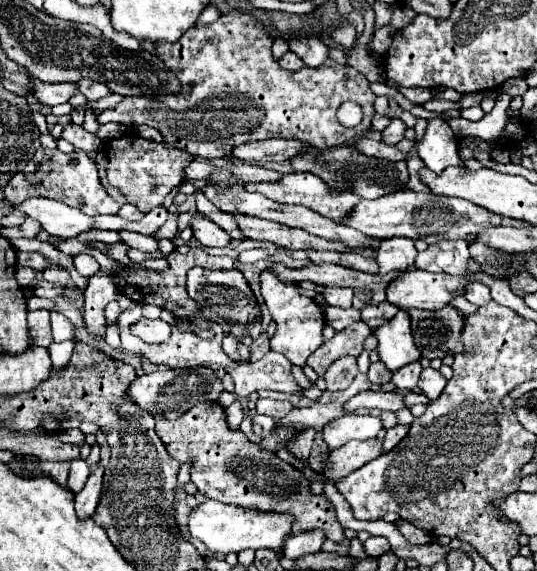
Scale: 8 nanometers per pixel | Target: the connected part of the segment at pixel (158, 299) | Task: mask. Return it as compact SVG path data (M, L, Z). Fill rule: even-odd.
M114 243L110 245L106 257L110 257L112 261L116 261L120 265L118 273L112 275L114 277L114 285L126 295L130 297L132 301L136 303L142 303L142 305L156 305L156 307L162 307L162 309L168 309L170 313L174 313L176 319L184 319L184 321L190 321L192 327L194 327L194 333L200 335L202 339L210 339L214 337L214 331L210 329L200 329L194 325L194 319L196 315L202 315L202 309L192 301L188 299L186 295L186 273L188 269L192 267L206 267L206 269L234 269L234 259L232 257L212 257L208 253L204 253L202 249L190 249L186 255L178 253L178 251L172 251L166 261L168 261L168 269L166 271L152 271L152 269L140 269L140 267L134 267L134 261L128 257L128 245L126 243Z

